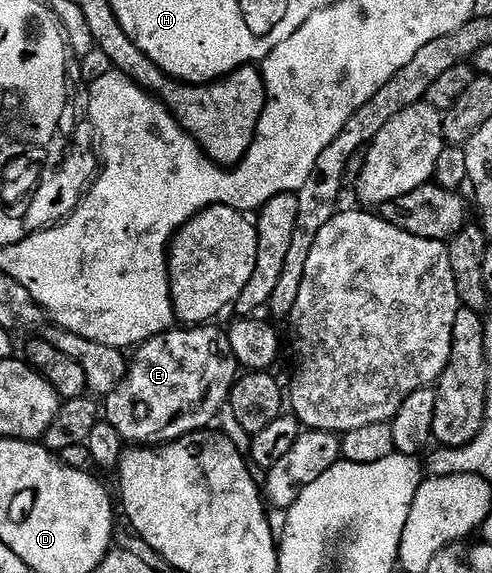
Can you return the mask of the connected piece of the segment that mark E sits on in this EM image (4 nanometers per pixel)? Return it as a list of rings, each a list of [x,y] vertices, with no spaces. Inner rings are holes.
[[[177,326],[168,332],[159,334],[155,338],[151,338],[147,342],[138,344],[135,351],[132,353],[129,360],[129,369],[123,378],[123,382],[119,382],[119,386],[115,386],[115,390],[111,390],[109,396],[104,397],[103,400],[103,420],[104,423],[115,426],[115,430],[119,432],[122,440],[129,446],[160,446],[163,444],[170,444],[173,440],[183,438],[192,432],[200,432],[208,429],[209,424],[220,417],[223,409],[228,405],[229,394],[233,391],[233,385],[239,379],[239,365],[235,354],[231,350],[231,342],[229,341],[228,331],[224,327],[213,328],[217,326]]]

